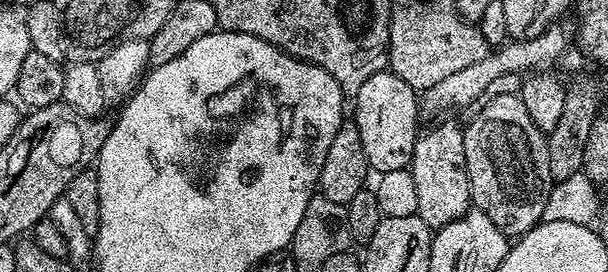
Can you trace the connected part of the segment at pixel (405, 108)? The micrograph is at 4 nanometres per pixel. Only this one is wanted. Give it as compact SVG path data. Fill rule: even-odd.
M382 71L371 75L371 79L367 79L367 83L363 83L363 87L359 87L359 91L355 94L355 101L357 101L357 106L353 109L351 121L357 126L359 139L363 139L363 151L365 158L369 160L370 170L374 174L380 175L387 171L408 169L413 161L415 143L419 136L419 128L417 129L417 117L419 118L418 90L403 83L403 79L399 79L399 75L395 75L391 71Z

